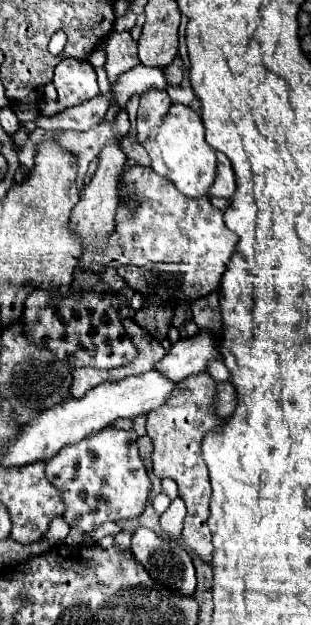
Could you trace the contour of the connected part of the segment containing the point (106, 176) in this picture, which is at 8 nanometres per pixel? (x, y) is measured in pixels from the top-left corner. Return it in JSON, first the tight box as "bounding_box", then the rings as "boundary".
{"bounding_box":[71,110,129,246],"boundary":[[[121,110],[115,118],[115,140],[109,142],[103,148],[95,176],[89,182],[89,186],[81,192],[79,204],[73,208],[71,226],[73,226],[73,232],[77,232],[81,236],[83,246],[103,246],[105,234],[109,234],[115,228],[115,210],[117,210],[117,202],[119,202],[119,198],[117,198],[117,178],[119,178],[123,164],[125,164],[125,154],[119,148],[119,138],[125,136],[127,132],[129,132],[129,118],[127,118],[127,112]]]}

